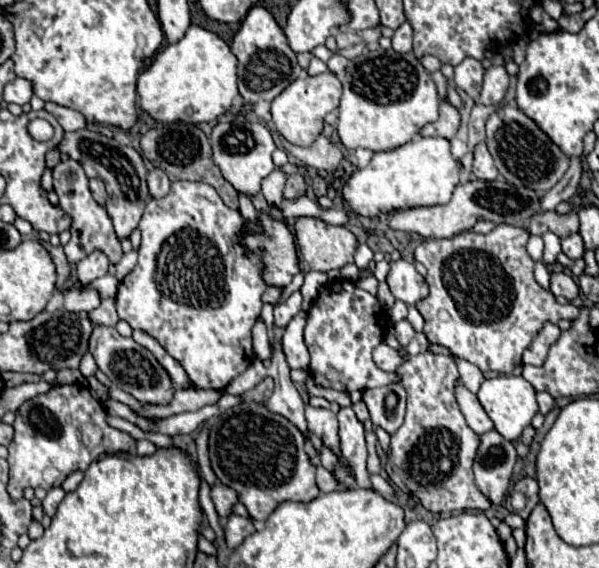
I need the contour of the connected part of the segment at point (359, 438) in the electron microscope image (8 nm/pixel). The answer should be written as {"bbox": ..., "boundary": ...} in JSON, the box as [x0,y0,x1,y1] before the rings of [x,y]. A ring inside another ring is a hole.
{"bbox":[337,408,373,490],"boundary":[[[341,408],[337,420],[339,420],[341,452],[345,454],[345,458],[349,458],[349,462],[353,462],[357,486],[365,490],[373,490],[367,472],[367,446],[365,446],[363,422],[357,420],[353,408]]]}

